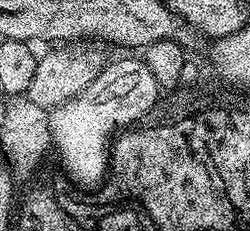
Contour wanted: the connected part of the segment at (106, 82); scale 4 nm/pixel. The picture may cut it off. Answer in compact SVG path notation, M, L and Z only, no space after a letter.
M143 59L116 60L105 63L104 67L86 86L80 96L75 96L70 102L51 109L51 119L54 122L54 132L57 143L60 144L60 154L64 157L68 171L82 184L92 185L100 180L102 162L104 161L105 136L115 123L123 123L139 116L148 104L157 103L162 95L162 89L144 65Z

